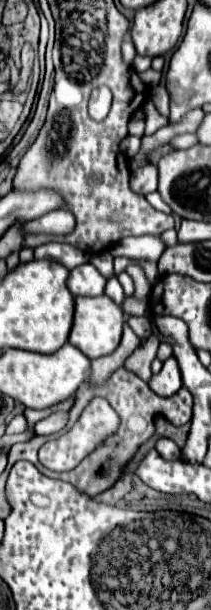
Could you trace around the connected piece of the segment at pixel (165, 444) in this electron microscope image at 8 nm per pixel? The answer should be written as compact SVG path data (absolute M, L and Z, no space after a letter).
M159 439L155 449L157 449L159 455L161 455L163 459L167 459L167 461L181 461L181 451L179 451L179 447L177 447L171 439Z

